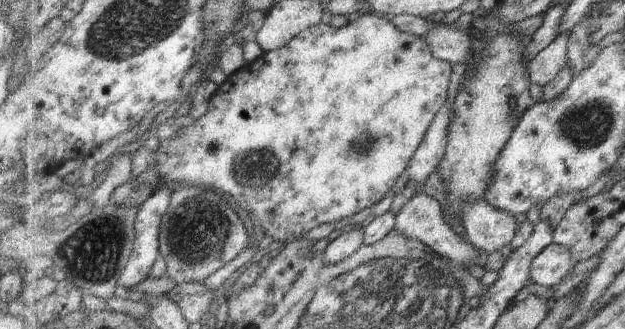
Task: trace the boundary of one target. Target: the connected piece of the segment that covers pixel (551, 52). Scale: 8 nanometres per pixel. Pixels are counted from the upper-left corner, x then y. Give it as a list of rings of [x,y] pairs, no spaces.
[[[568,34],[558,36],[529,63],[531,83],[540,86],[553,82],[568,65]]]

